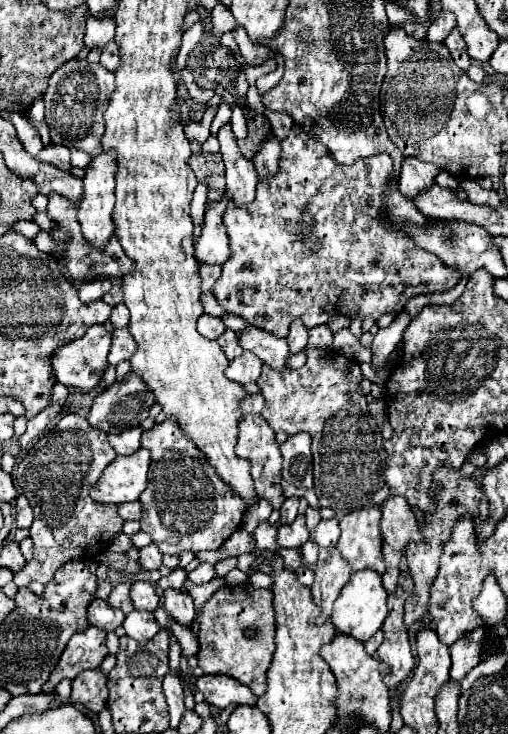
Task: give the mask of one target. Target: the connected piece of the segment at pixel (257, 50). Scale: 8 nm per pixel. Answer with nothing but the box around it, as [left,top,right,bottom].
[232,27,274,65]

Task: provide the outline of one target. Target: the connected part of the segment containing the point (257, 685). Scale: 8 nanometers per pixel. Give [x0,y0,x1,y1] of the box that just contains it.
[198,583,276,697]

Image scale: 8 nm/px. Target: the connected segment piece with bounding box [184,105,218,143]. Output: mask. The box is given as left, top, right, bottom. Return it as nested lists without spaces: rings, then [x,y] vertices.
[[[210,105],[204,113],[204,119],[202,119],[200,123],[194,123],[194,121],[188,123],[188,125],[184,127],[186,137],[188,137],[188,139],[196,139],[198,143],[204,143],[204,141],[210,137],[210,126],[212,121],[214,121],[214,117],[216,117],[217,111],[217,106]]]

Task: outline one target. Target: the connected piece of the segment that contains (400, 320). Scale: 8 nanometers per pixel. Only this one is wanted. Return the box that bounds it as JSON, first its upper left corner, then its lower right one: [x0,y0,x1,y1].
[372,311,412,365]

